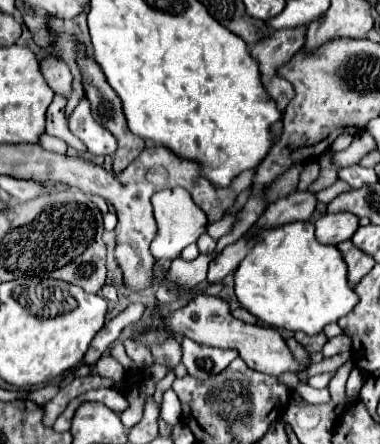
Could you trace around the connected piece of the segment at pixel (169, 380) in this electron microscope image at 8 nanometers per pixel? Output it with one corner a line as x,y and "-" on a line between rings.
171,371
162,380
160,380
157,383
153,398
159,407
161,406
162,395
163,395
164,391
171,388
173,381
175,379
176,379
175,373
173,371

